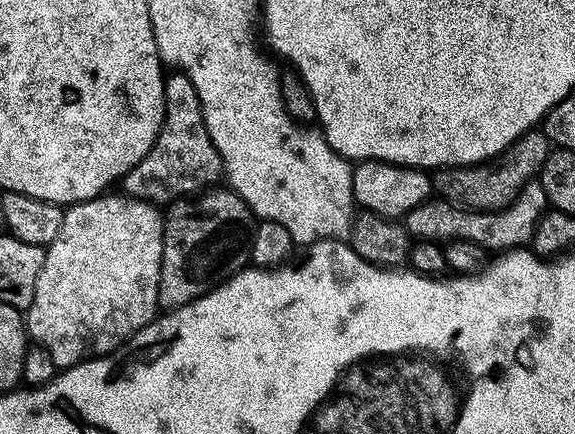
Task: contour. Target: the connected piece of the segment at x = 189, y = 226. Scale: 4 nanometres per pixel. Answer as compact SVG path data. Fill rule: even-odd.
M222 188L171 202L165 211L158 305L167 311L215 290L239 270L247 269L250 262L250 245L256 225L254 214L233 190L218 189Z

